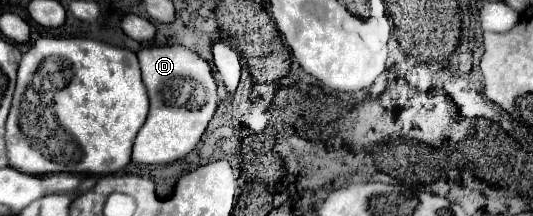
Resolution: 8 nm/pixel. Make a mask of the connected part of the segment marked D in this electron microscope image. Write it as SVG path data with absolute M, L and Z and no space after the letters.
M180 44L144 46L138 50L142 80L148 88L150 112L134 140L132 160L140 164L168 164L184 158L200 142L212 120L218 94L212 68L196 52Z

